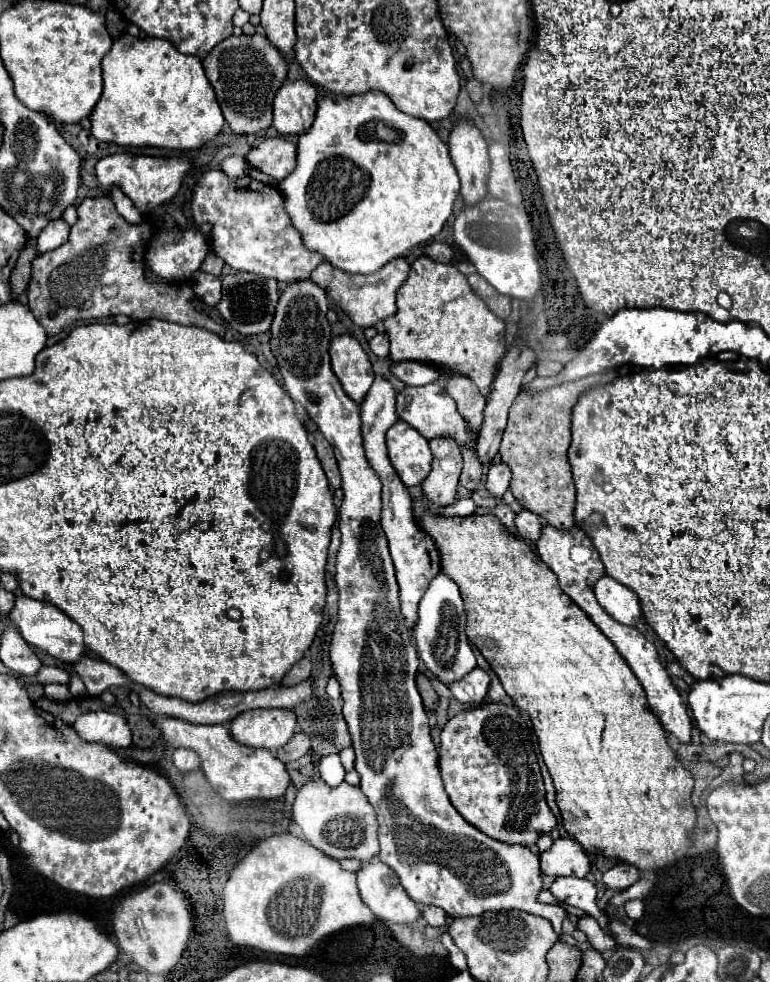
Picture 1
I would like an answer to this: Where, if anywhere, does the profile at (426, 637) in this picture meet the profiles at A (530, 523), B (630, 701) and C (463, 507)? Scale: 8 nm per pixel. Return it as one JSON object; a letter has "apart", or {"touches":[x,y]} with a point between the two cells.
{"A":"apart","B":{"touches":[463,605]},"C":"apart"}

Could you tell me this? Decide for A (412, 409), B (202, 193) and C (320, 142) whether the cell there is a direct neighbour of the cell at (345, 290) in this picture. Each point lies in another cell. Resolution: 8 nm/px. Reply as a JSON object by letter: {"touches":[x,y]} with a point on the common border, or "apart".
{"A":"apart","B":{"touches":[315,267]},"C":{"touches":[361,273]}}

